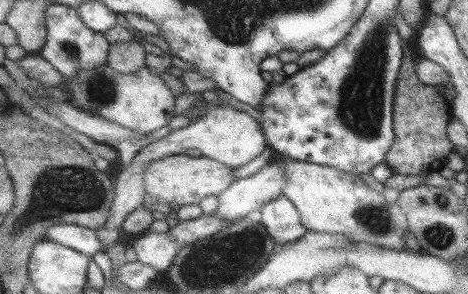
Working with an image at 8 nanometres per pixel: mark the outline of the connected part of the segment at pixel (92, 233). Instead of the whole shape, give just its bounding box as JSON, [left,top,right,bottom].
[45,223,104,257]

